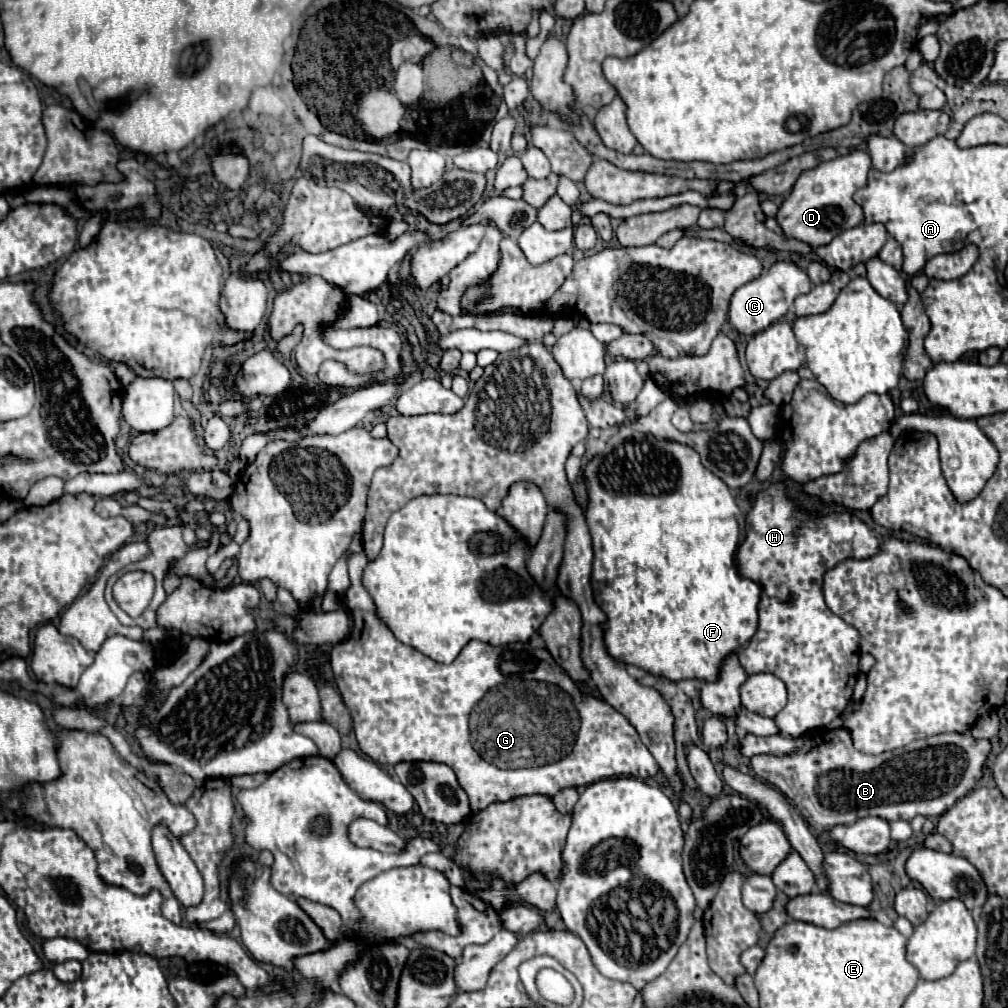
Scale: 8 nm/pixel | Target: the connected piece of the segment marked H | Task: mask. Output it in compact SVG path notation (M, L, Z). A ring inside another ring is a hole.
M772 483L754 497L754 505L746 515L746 539L738 547L738 571L740 575L756 581L762 587L762 597L758 605L758 631L750 639L750 645L738 653L740 665L748 675L772 673L780 677L788 687L788 705L774 717L780 727L780 735L798 737L806 731L828 725L838 717L848 701L852 699L852 689L858 675L858 631L836 617L824 603L822 577L826 571L836 567L846 559L868 559L880 551L882 539L850 511L818 515L800 509L794 499L790 499L786 483Z

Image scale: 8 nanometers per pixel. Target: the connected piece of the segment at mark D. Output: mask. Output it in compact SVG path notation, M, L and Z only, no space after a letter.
M850 151L832 161L820 163L816 169L804 171L790 197L784 199L776 221L784 231L786 239L798 239L808 243L812 249L830 243L842 231L862 223L862 207L854 203L852 195L858 187L866 185L866 175L870 169L870 155L866 151Z

